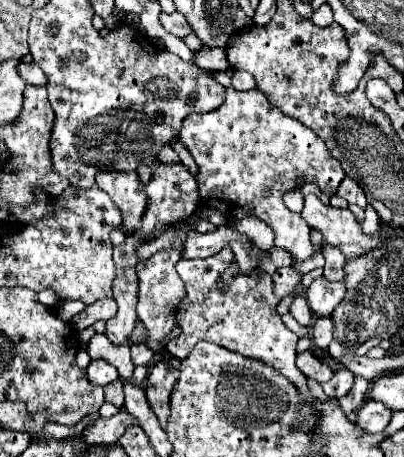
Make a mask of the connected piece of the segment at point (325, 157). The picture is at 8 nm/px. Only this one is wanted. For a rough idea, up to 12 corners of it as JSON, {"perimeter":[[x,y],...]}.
{"perimeter":[[258,89],[184,119],[204,205],[296,249],[282,195],[344,169]]}

